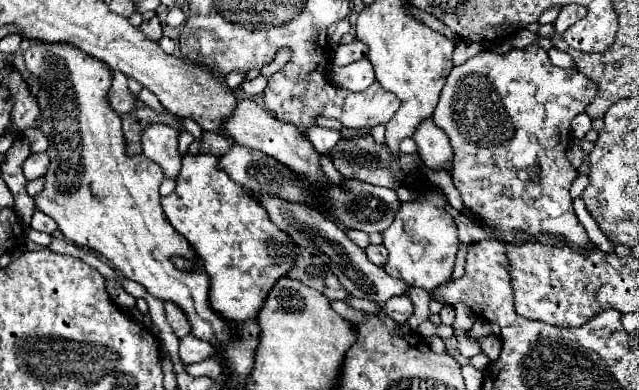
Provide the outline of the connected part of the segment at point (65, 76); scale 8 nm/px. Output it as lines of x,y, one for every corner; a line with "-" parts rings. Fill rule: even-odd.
36,42
24,52
24,60
30,76
40,82
40,90
36,94
42,120
40,130
50,142
50,166
46,172
44,190
34,198
36,208
48,214
58,224
66,240
88,246
98,254
106,256
118,270
122,270
126,278
142,284
150,296
160,298
164,302
174,302
188,318
192,334
196,338
208,340
214,346
214,356
220,364
224,364
222,352
232,340
240,336
240,328
236,328
228,320
224,322
224,316
220,316
210,306
210,276
204,272
200,256
196,254
194,246
186,242
184,236
180,236
164,216
158,194
158,188
166,178
164,170
154,160
148,160
148,156
128,156
126,152
122,118
118,112
112,112
112,108
108,108
112,70
104,62
96,60
94,56
88,56
86,52
80,52
76,46
70,46
66,42
-
174,256
188,260
194,268
176,268
176,264
172,262

